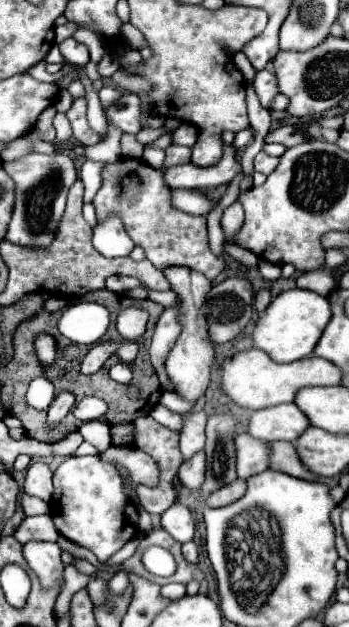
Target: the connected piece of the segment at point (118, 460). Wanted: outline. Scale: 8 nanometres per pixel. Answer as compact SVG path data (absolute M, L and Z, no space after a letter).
M111 445L101 455L101 459L105 459L107 463L111 463L115 467L123 467L125 471L129 471L127 481L123 481L123 491L125 491L127 499L131 499L131 487L137 487L137 485L155 487L159 481L159 465L153 461L153 457L149 457L147 453L143 453L135 447Z

